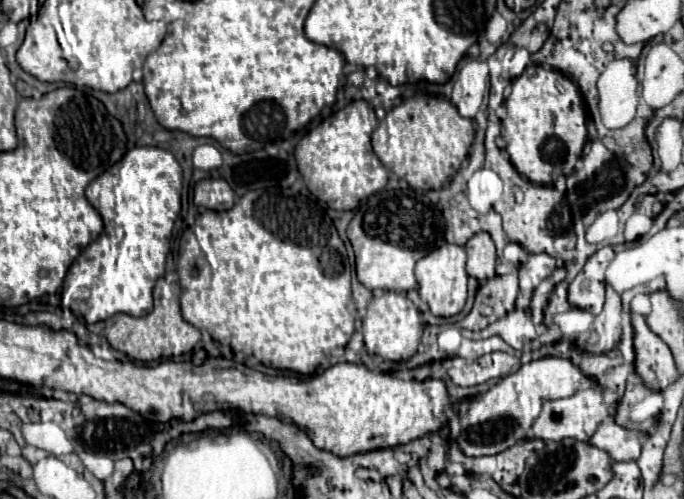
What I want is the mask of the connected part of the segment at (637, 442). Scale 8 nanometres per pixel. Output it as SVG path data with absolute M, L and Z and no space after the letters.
M608 417L598 425L588 443L606 451L612 461L636 461L642 449L642 433L624 429Z

